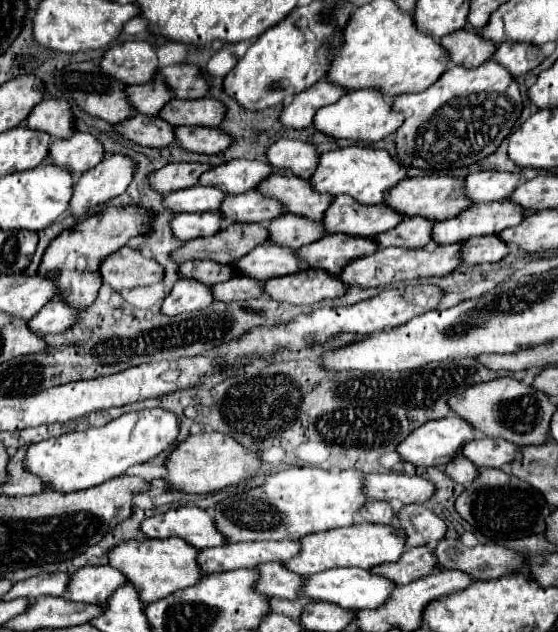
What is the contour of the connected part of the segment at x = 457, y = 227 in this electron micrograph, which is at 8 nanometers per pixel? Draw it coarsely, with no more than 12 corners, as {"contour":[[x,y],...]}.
{"contour":[[512,199],[474,203],[434,223],[438,245],[500,233],[524,219]]}

